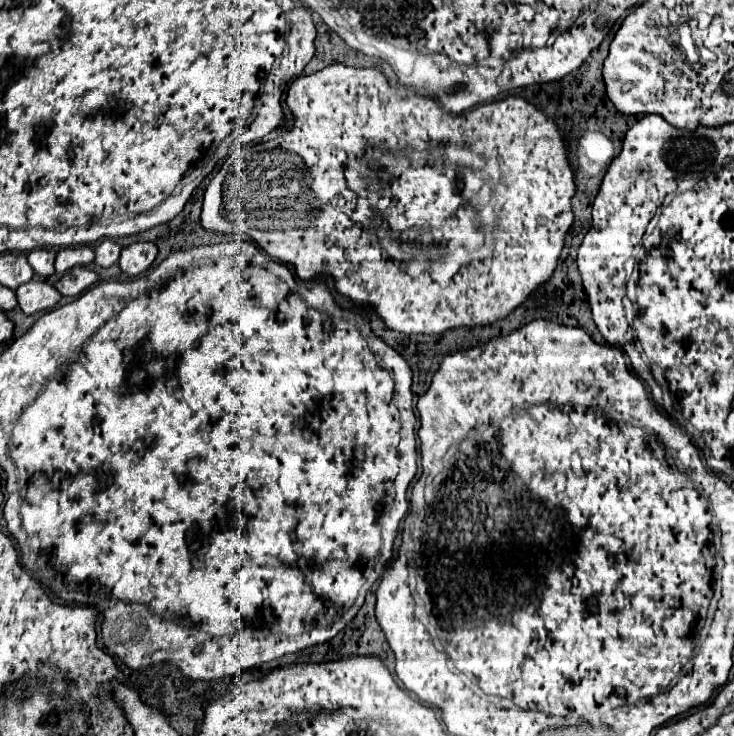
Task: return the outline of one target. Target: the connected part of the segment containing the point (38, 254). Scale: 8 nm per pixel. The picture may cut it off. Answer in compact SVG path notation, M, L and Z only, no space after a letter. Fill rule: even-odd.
M36 249L28 253L28 263L34 267L34 273L38 277L50 277L54 275L54 257L56 251L52 249Z

